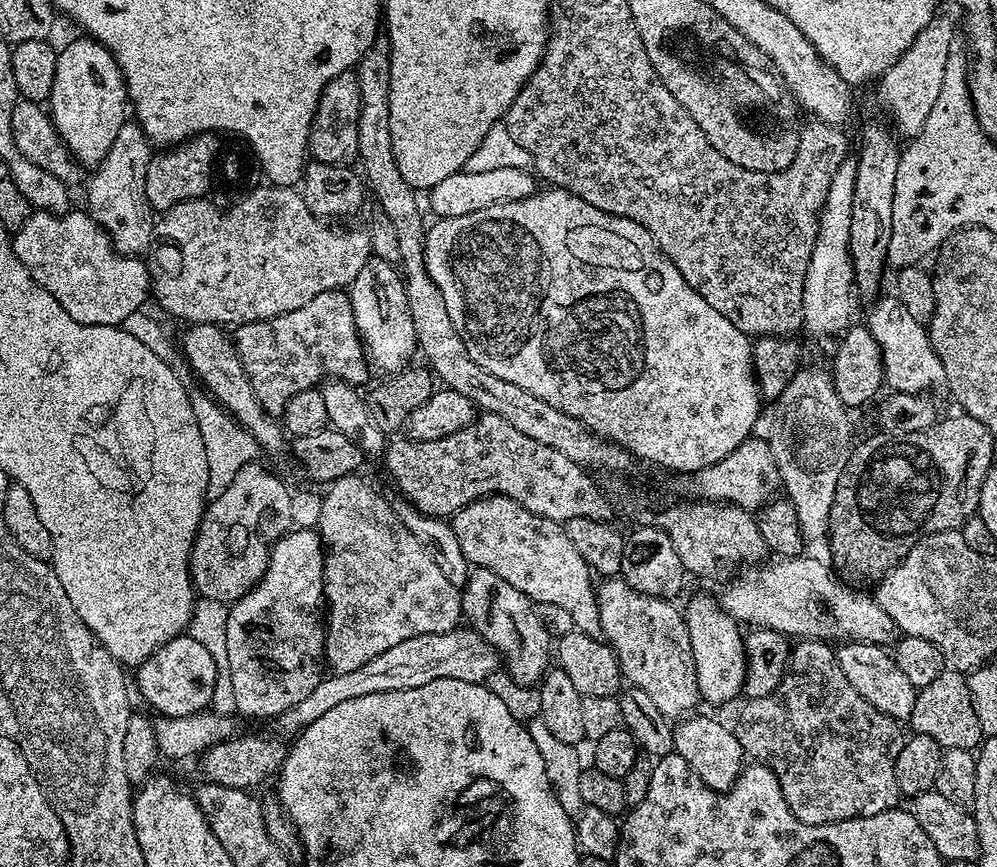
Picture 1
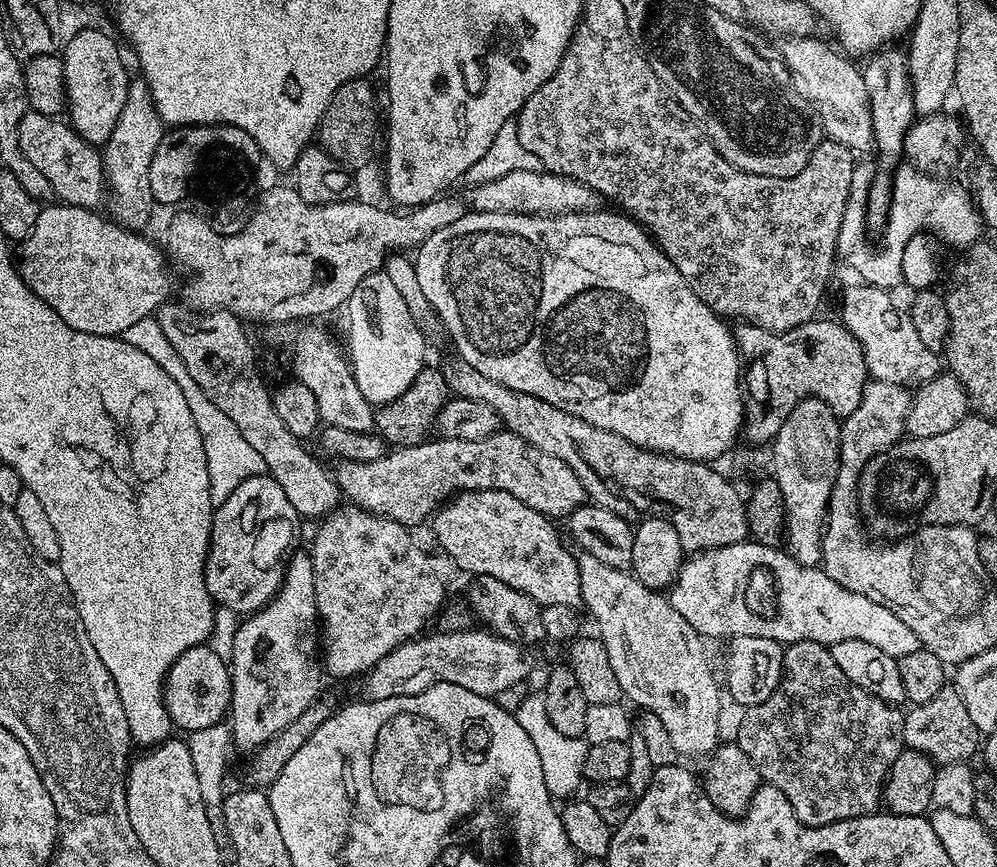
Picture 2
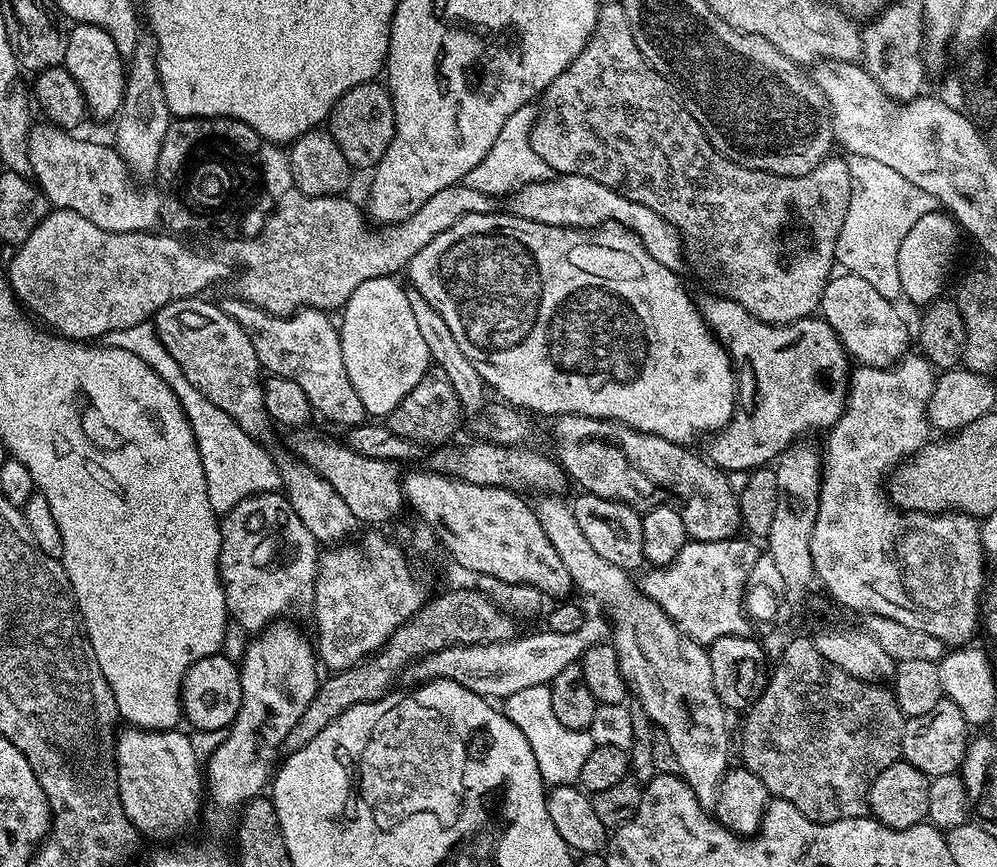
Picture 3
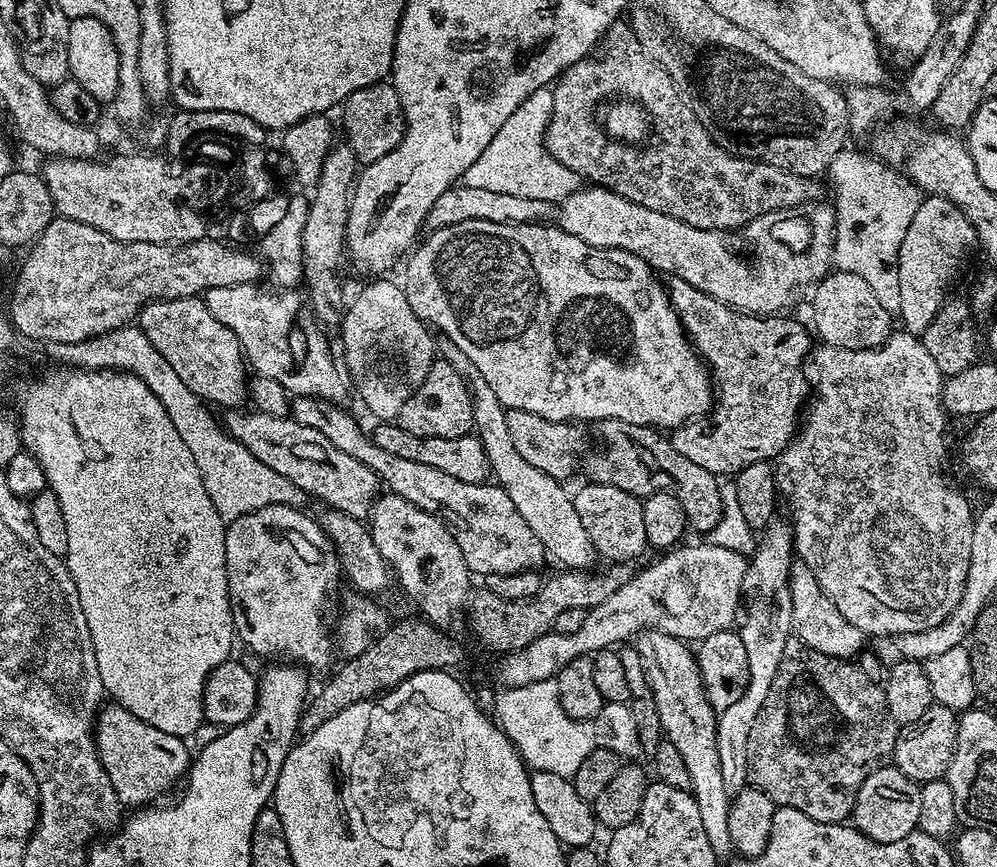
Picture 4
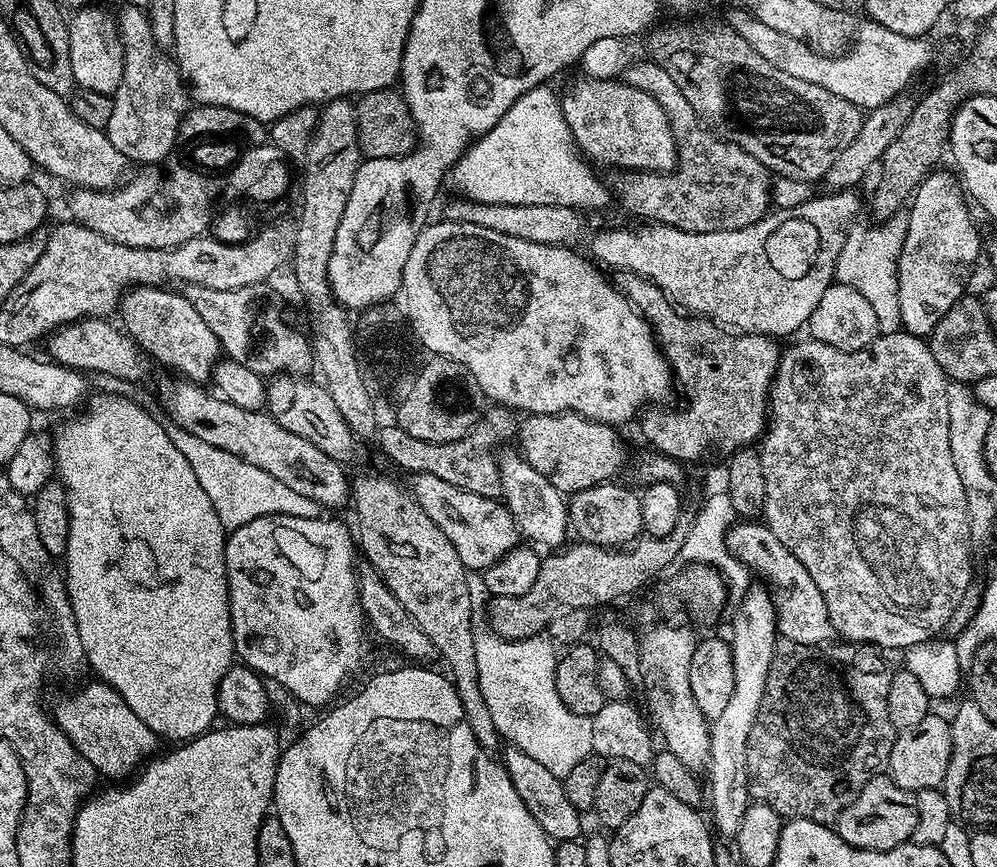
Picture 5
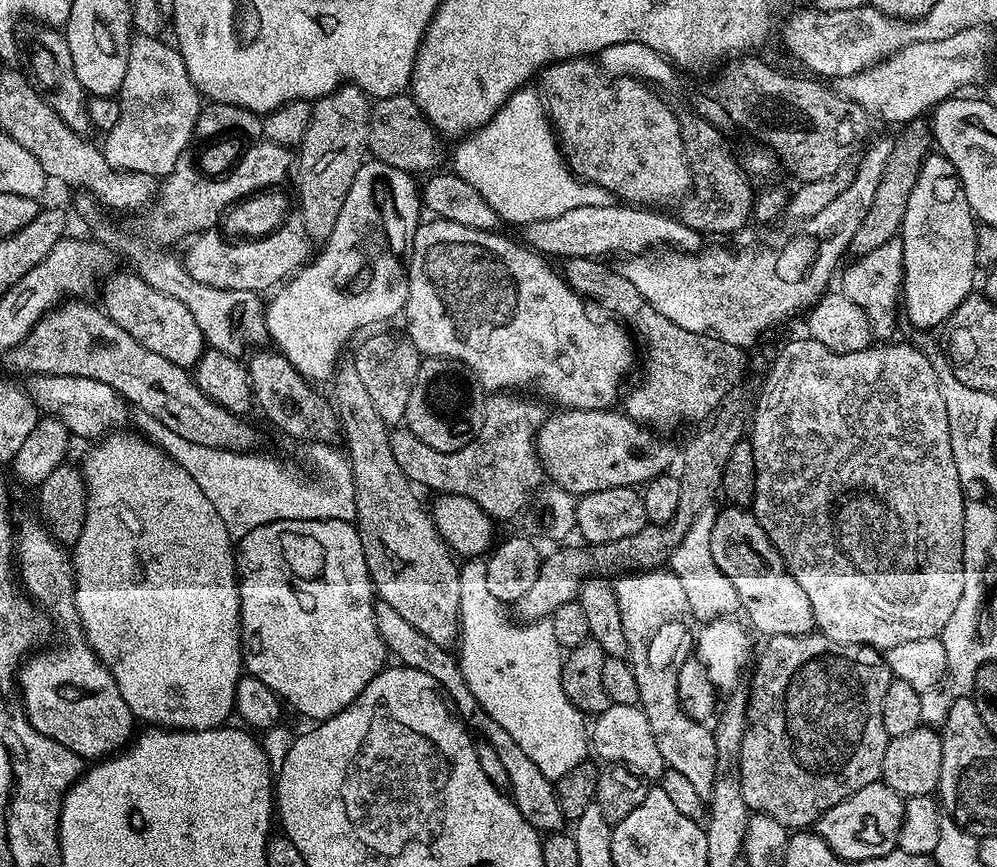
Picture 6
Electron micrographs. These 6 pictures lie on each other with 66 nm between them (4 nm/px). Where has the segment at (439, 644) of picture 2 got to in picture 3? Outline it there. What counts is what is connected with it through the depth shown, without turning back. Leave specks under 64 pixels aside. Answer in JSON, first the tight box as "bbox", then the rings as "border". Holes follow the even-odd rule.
{"bbox":[406,614,611,700],"border":[[[598,614],[585,615],[582,625],[573,633],[558,634],[557,631],[544,628],[541,632],[519,635],[513,641],[460,644],[443,648],[409,665],[406,676],[414,684],[430,680],[452,680],[484,699],[505,700],[519,690],[551,683],[567,666],[577,663],[590,646],[605,643],[611,633],[611,625],[605,615]]]}

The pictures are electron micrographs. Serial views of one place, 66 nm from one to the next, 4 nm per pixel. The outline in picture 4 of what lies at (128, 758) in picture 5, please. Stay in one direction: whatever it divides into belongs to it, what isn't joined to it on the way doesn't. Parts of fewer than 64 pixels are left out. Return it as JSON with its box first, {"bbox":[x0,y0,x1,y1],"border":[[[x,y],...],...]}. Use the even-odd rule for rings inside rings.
{"bbox":[94,702,190,810],"border":[[[108,702],[101,707],[94,725],[94,739],[96,741],[96,749],[98,750],[98,754],[100,755],[100,761],[102,762],[102,766],[106,770],[106,774],[110,778],[110,786],[114,786],[114,794],[118,794],[118,798],[120,799],[121,805],[127,806],[129,804],[129,809],[136,810],[141,806],[147,805],[149,802],[155,801],[157,798],[155,796],[160,796],[163,794],[167,788],[172,788],[181,783],[185,779],[186,773],[190,767],[190,752],[188,756],[188,748],[183,739],[181,737],[175,736],[174,734],[166,734],[166,730],[158,730],[155,726],[150,726],[150,722],[142,722],[142,718],[134,718],[134,714],[130,714],[130,710],[126,710],[122,705],[117,704],[115,702]]]}

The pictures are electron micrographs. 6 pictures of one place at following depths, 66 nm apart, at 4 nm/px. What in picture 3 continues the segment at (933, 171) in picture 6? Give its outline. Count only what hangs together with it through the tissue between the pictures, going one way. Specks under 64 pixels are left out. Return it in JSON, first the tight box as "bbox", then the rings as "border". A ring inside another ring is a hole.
{"bbox":[898,210,960,306],"border":[[[933,210],[922,216],[910,228],[898,250],[898,276],[903,297],[919,306],[926,306],[937,299],[950,272],[956,254],[960,228],[949,213]]]}

